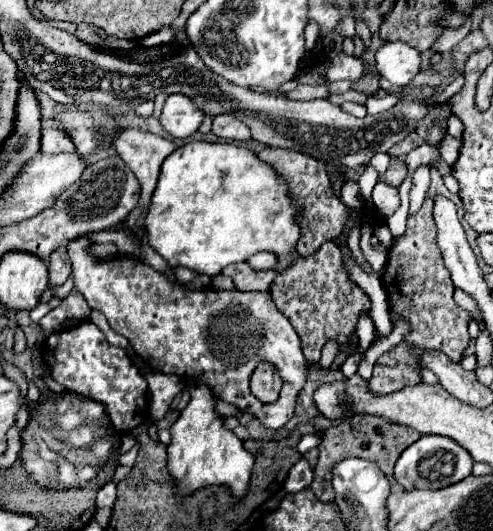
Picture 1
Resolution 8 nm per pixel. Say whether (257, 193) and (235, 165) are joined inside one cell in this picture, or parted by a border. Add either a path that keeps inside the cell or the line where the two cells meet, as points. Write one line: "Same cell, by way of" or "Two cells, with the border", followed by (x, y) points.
Same cell, by way of (238, 182)

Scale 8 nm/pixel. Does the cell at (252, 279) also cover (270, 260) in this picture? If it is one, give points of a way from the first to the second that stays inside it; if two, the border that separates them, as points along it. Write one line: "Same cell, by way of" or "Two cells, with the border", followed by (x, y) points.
Two cells, with the border (247, 261), (247, 264), (249, 264), (249, 266), (251, 268), (254, 268), (255, 270), (275, 270)

